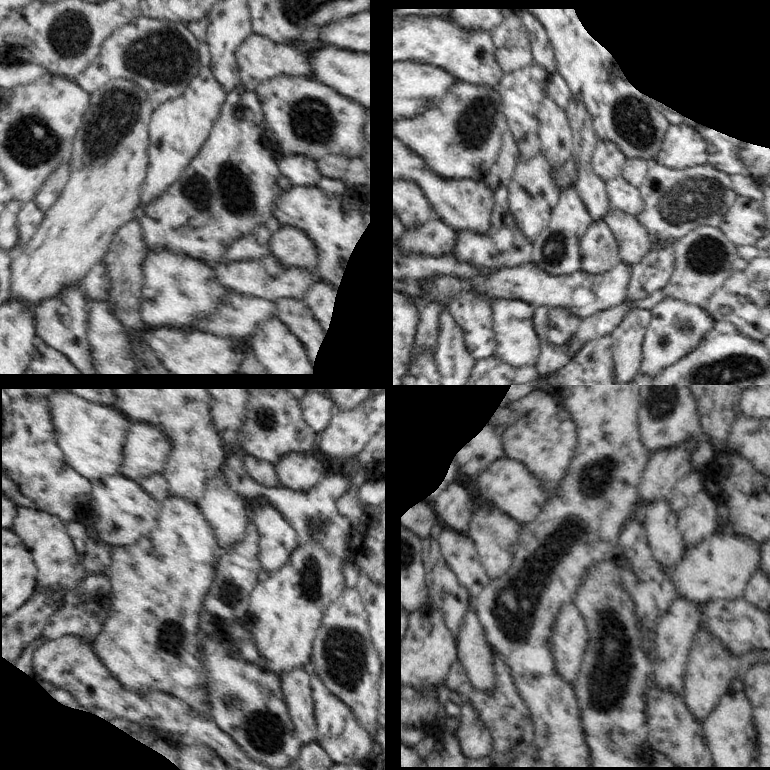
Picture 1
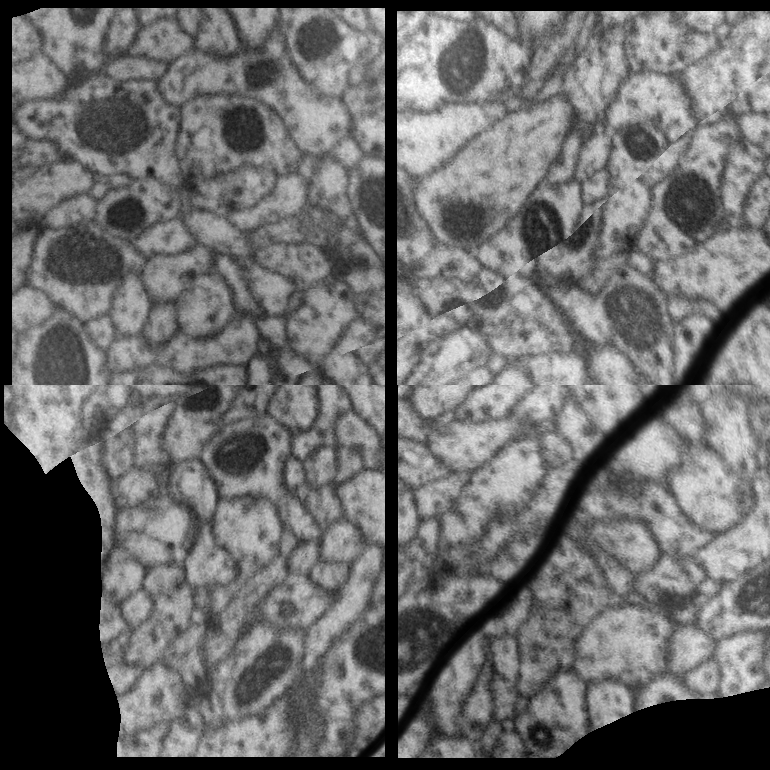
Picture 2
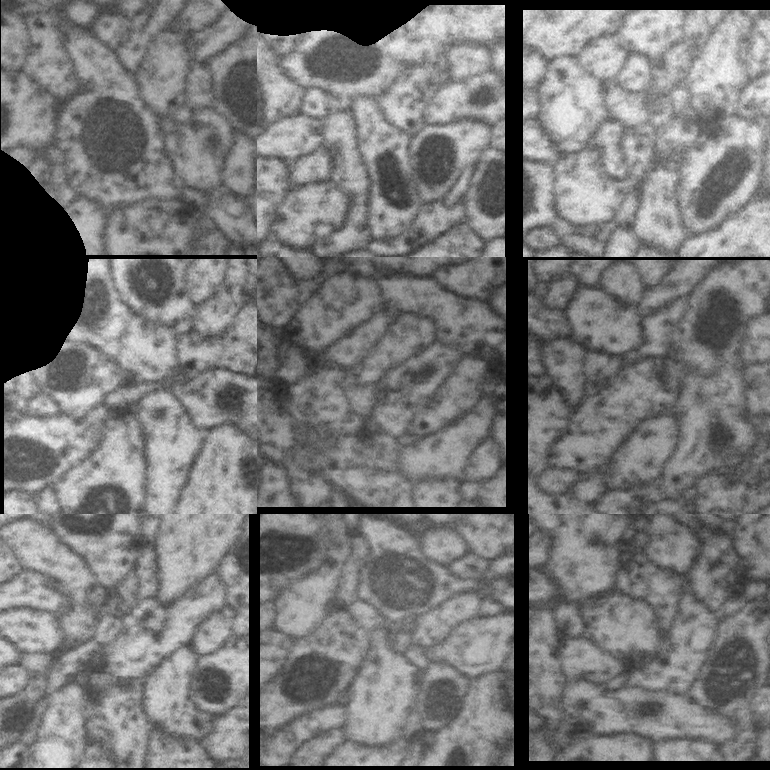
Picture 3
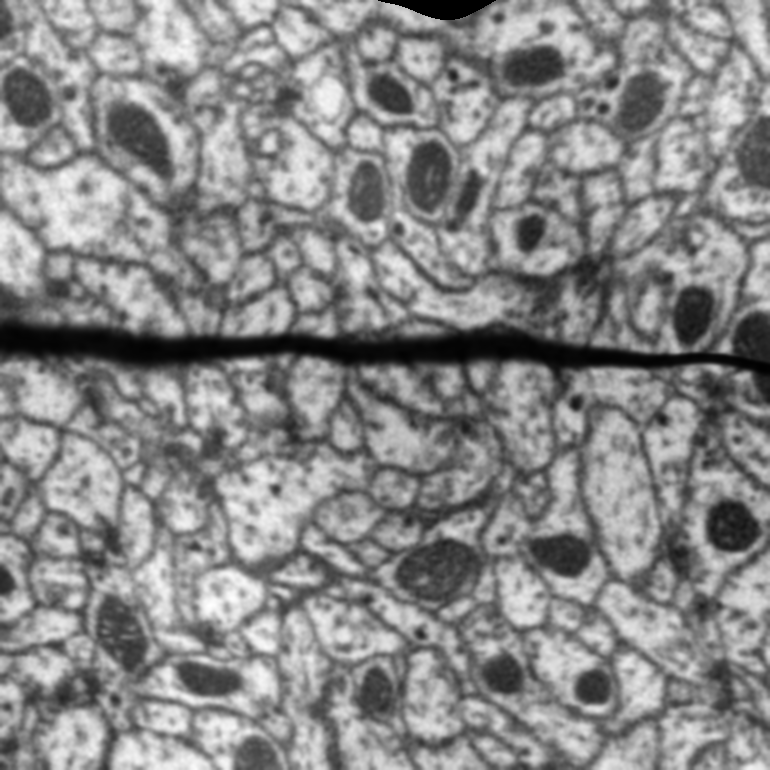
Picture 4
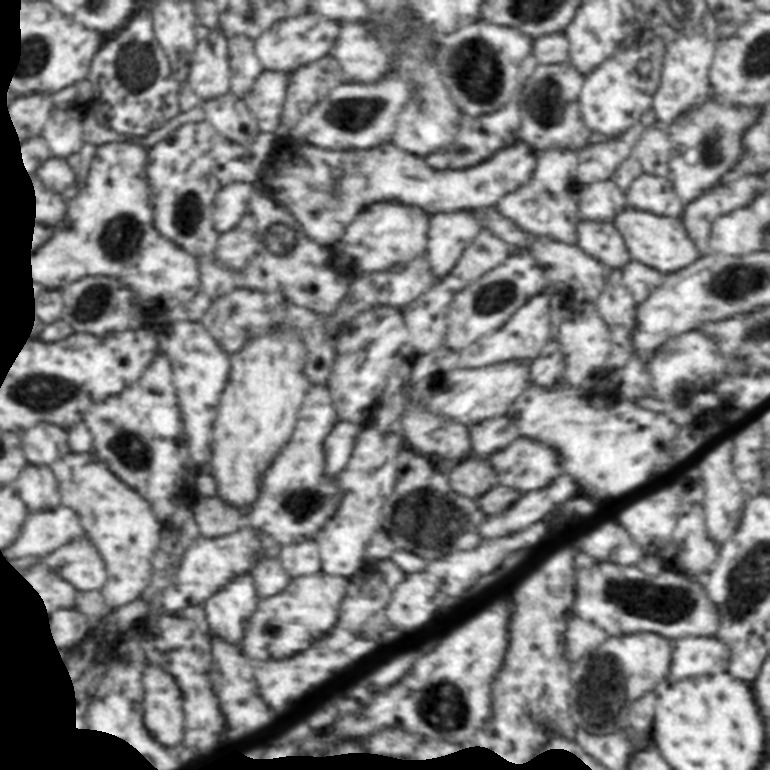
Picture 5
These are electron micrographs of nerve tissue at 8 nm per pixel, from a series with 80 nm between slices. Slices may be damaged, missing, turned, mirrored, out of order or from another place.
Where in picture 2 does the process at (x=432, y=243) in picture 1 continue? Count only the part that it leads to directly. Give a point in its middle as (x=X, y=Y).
(x=352, y=433)

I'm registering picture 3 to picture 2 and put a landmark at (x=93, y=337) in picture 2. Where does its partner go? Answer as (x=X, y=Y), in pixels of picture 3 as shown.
(x=323, y=98)

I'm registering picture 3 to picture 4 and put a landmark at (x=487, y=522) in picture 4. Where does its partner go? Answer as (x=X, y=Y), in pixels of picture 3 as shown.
(x=356, y=526)

